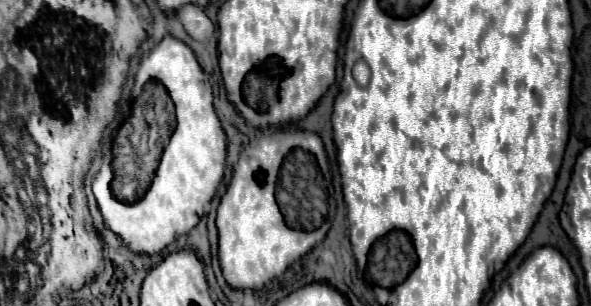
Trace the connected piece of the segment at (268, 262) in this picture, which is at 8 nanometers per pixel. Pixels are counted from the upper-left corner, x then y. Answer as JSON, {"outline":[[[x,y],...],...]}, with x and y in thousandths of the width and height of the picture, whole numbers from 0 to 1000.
{"outline":[[[453,422],[450,431],[433,428],[433,441],[428,441],[426,454],[430,474],[413,480],[409,500],[406,500],[406,526],[396,546],[393,592],[386,605],[382,637],[372,657],[369,716],[365,716],[369,761],[372,761],[369,840],[372,840],[376,892],[379,892],[382,918],[386,918],[386,931],[403,938],[403,944],[437,944],[437,938],[450,931],[453,918],[460,918],[464,905],[477,899],[497,853],[504,853],[511,833],[518,833],[518,820],[525,820],[535,794],[541,794],[555,761],[555,742],[558,742],[553,722],[541,745],[525,758],[494,748],[494,742],[484,735],[484,722],[481,722],[481,709],[474,696],[474,676],[470,676],[467,650],[464,650],[464,605],[467,605],[467,585],[470,585],[470,552],[474,552],[474,533],[477,533],[477,520],[484,513],[484,500],[491,487],[511,480],[511,487],[521,487],[521,493],[535,500],[535,520],[538,520],[545,559],[555,552],[555,513],[552,513],[552,493],[545,480],[541,448],[535,435],[521,435],[521,428]]]}

